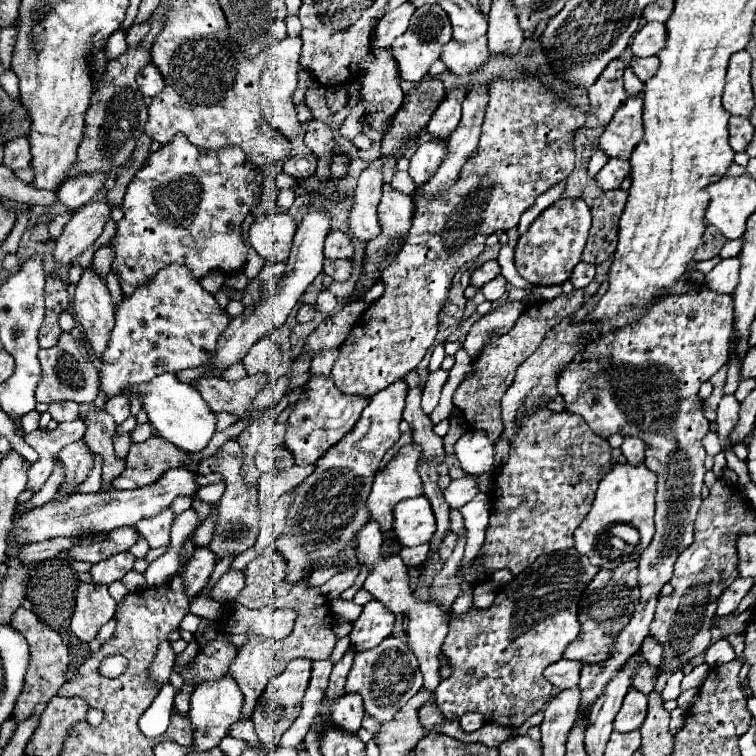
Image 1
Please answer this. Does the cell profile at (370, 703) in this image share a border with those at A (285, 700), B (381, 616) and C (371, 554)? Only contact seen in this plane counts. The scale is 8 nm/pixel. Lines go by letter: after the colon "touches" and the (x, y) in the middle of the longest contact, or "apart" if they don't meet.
A: apart
B: touches (375, 645)
C: touches (416, 657)

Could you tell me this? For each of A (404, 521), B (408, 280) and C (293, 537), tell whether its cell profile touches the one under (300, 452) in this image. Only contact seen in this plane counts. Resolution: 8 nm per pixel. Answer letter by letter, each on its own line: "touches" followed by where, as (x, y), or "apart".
A: apart
B: touches (346, 393)
C: touches (346, 434)

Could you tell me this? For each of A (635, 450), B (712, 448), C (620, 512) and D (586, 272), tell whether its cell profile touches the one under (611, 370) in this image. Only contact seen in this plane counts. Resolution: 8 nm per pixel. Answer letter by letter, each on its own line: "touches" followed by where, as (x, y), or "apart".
A: touches (642, 441)
B: touches (702, 442)
C: touches (654, 505)
D: apart

